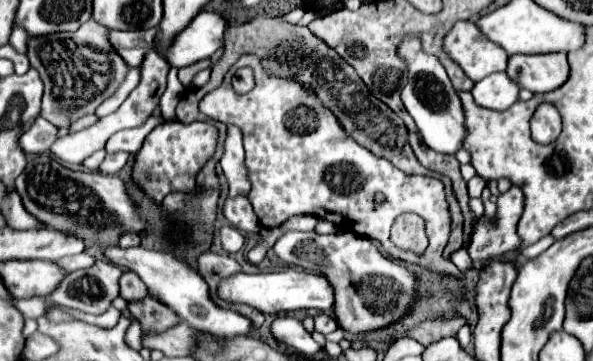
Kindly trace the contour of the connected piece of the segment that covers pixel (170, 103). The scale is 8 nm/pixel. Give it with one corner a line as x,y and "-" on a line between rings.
176,68
170,70
170,74
168,74
168,88
162,94
162,98
160,98
160,110
162,110
162,116
166,116
166,118
174,118
176,104
178,104
178,100
182,96
182,90
184,90
180,80
176,78
176,72
178,72

